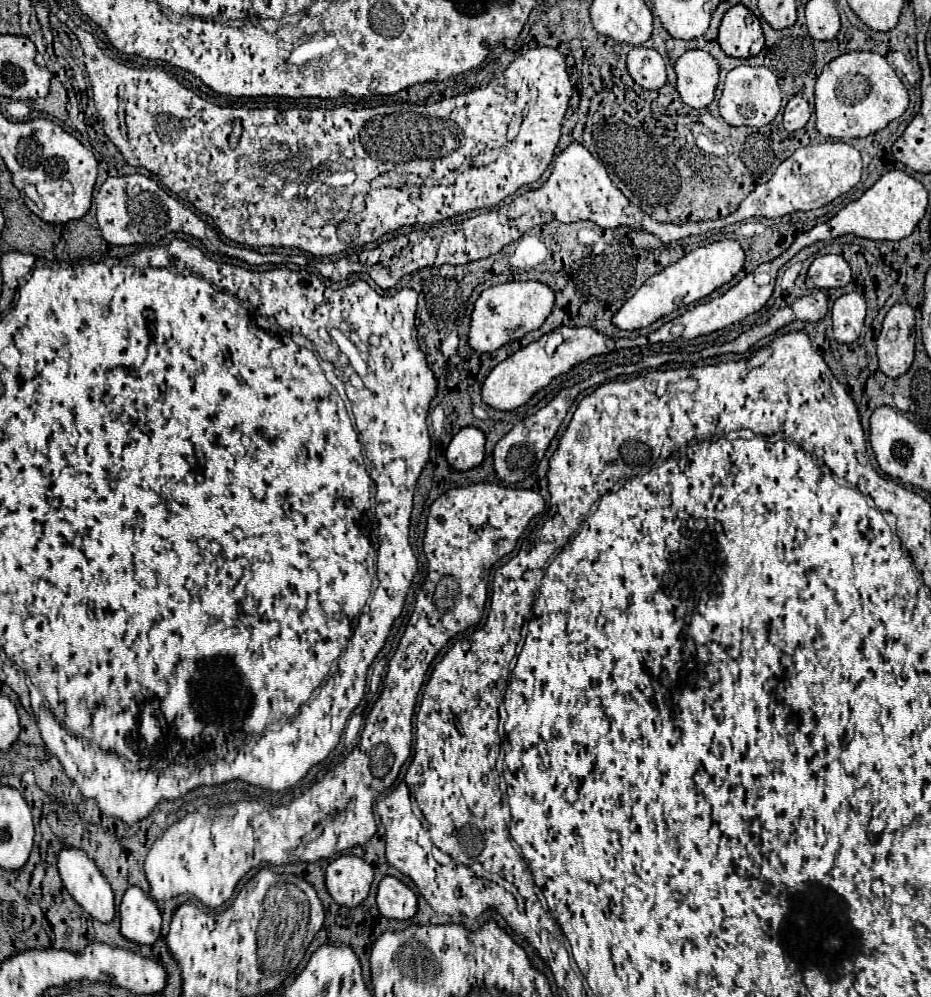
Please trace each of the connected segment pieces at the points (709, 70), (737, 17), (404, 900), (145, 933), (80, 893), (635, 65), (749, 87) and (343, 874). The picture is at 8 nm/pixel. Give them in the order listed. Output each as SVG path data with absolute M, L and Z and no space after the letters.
M703 49L683 53L675 63L677 91L681 99L693 109L705 109L715 99L715 87L719 83L719 65Z
M735 5L725 13L717 41L729 57L737 59L753 57L765 45L761 23L745 5Z
M383 877L377 891L377 907L379 913L387 919L411 919L419 911L417 895L399 879Z
M129 887L123 895L121 907L121 933L139 945L151 945L161 935L161 911L149 895L139 887Z
M63 849L59 853L59 875L71 897L97 921L111 923L115 919L115 897L109 881L79 849Z
M635 47L627 55L627 69L629 75L637 85L649 91L657 91L667 83L665 61L655 49Z
M739 65L733 71L727 73L725 87L719 99L719 113L729 125L751 125L751 127L763 127L771 123L781 109L781 89L779 89L779 77L767 69L767 67L749 67Z
M341 855L327 867L325 883L339 905L357 907L369 895L373 867L355 855Z

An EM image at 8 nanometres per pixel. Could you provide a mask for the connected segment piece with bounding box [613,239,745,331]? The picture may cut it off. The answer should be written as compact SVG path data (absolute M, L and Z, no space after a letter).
M725 239L725 241L717 241L711 245L699 247L691 253L687 253L677 263L671 263L663 271L649 277L641 285L641 289L621 307L621 311L617 311L617 315L613 315L613 325L617 325L619 329L629 329L629 331L647 327L647 325L655 323L659 317L669 315L677 307L689 305L693 301L699 301L703 297L711 295L715 289L729 283L743 269L743 263L745 263L745 253L743 253L743 247L739 241Z

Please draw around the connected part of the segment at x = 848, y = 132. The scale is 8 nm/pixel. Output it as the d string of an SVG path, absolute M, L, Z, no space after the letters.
M871 51L845 53L825 65L815 83L817 131L823 137L855 139L881 131L893 119L899 119L909 107L909 95L895 69Z

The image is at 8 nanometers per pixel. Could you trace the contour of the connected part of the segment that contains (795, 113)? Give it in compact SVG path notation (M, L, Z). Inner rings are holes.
M795 95L795 97L787 103L787 107L785 107L785 111L783 111L783 125L785 125L785 129L787 129L789 133L793 133L793 131L803 129L803 127L807 125L809 117L811 117L809 103L807 103L801 95Z

